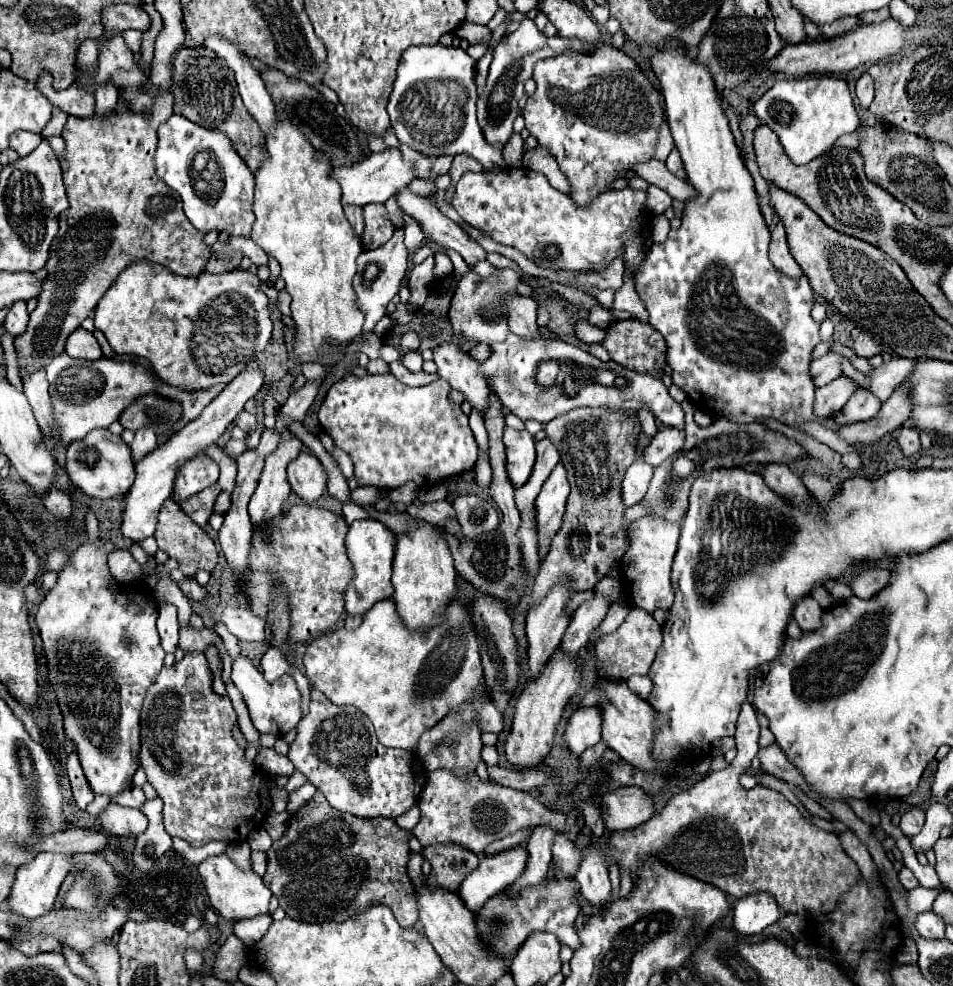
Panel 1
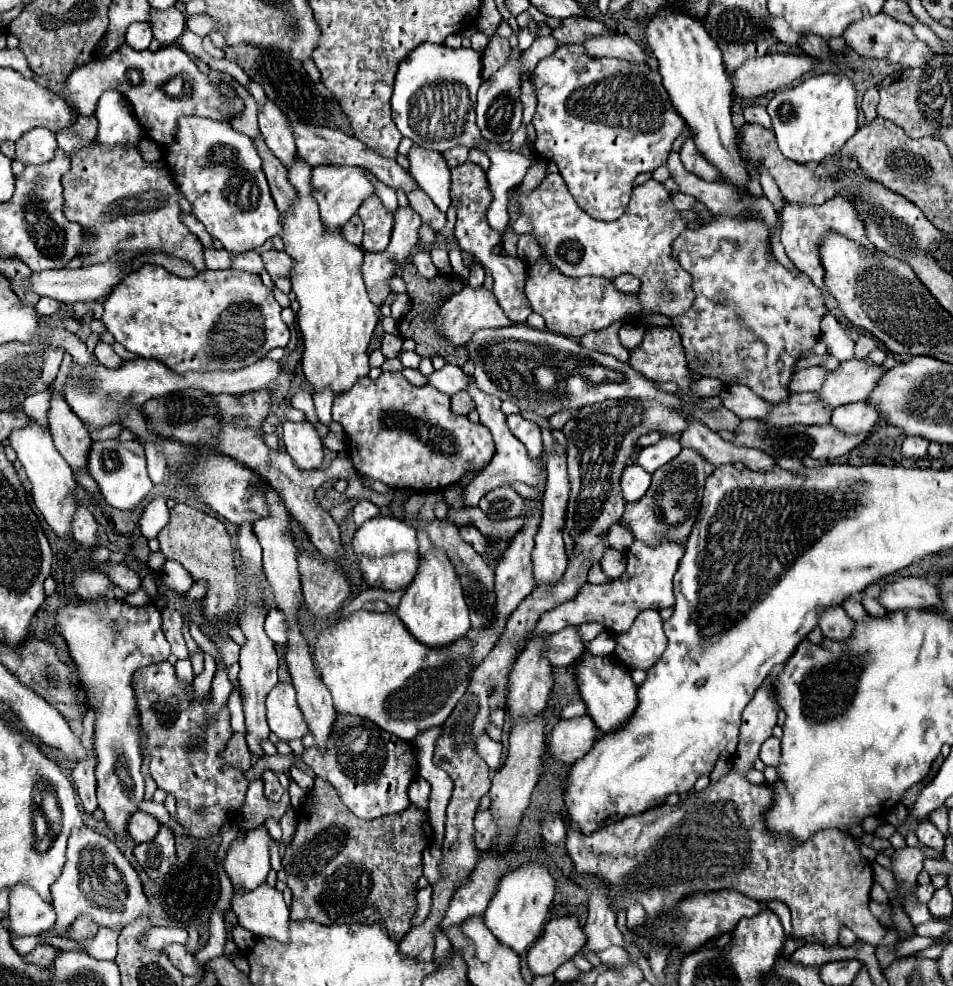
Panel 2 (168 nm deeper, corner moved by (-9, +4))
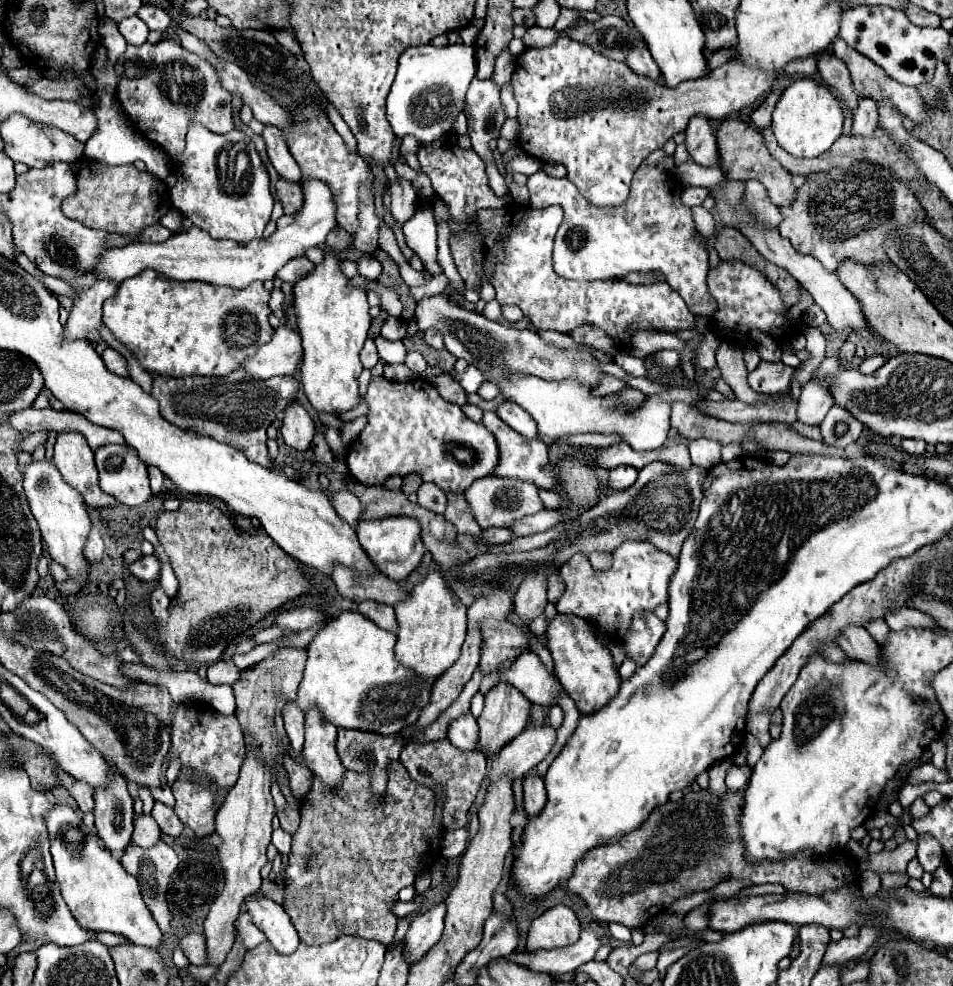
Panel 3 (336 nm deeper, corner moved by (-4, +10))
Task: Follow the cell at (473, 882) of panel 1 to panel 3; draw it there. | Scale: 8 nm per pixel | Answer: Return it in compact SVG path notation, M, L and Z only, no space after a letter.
M441 902L429 908L427 912L419 914L411 922L403 940L403 958L407 960L409 966L417 964L427 954L427 950L431 950L439 942L443 932L443 918L445 918L445 906Z

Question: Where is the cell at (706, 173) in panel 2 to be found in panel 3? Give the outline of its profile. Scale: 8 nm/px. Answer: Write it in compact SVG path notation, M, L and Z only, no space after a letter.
M693 116L687 124L685 136L685 144L693 162L701 166L719 164L719 152L711 120L707 120L705 116Z

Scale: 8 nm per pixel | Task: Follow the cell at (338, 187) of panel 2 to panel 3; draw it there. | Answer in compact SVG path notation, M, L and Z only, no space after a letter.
M301 180L305 194L303 208L293 216L281 216L277 220L277 230L271 238L255 238L247 244L233 240L215 240L209 234L203 234L199 228L191 228L185 234L175 234L161 244L129 244L123 248L111 248L103 260L95 266L93 274L87 274L77 280L79 286L89 286L99 278L113 280L121 284L125 278L137 276L141 270L155 270L167 278L175 280L199 280L213 286L231 286L245 288L255 280L273 280L277 270L283 268L291 258L303 256L307 248L321 246L327 234L337 226L335 222L335 202L331 200L331 190L319 180Z

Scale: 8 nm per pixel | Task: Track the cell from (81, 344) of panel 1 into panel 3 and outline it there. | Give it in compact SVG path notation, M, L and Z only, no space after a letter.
M107 348L105 352L103 352L103 362L105 362L105 366L107 366L107 370L111 370L111 372L115 372L117 376L123 376L123 378L129 378L129 368L127 368L127 360L125 360L125 356L121 356L117 350L113 350L113 348Z

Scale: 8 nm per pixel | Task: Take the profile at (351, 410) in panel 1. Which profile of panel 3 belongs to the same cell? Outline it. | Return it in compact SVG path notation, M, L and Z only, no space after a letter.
M387 378L371 380L367 390L369 422L347 454L349 472L365 486L383 484L389 476L421 474L425 482L437 484L445 494L463 494L475 480L491 476L499 462L495 436L469 420L457 404L439 396L425 380L415 378L407 384Z

